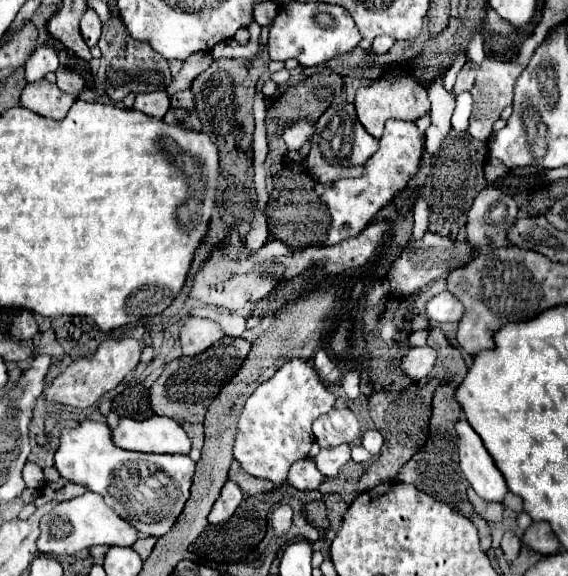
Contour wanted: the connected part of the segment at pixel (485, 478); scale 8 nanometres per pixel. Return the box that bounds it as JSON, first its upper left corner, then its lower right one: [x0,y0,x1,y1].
[455,418,509,502]

